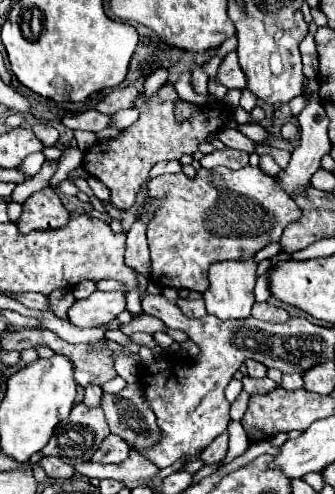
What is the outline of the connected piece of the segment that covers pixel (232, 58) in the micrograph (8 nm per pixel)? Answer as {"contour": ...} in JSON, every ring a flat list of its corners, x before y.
{"contour":[[228,53,224,57,224,63,218,69,216,75,228,89,244,89,246,87,246,75,242,73,240,65,238,65,238,55,236,53]]}

